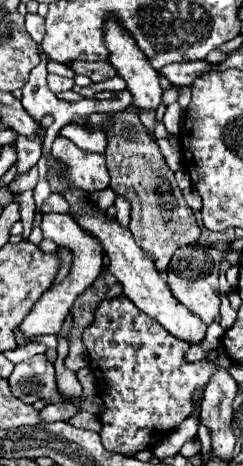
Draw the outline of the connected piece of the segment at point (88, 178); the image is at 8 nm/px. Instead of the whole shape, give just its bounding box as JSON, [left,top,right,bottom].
[48,136,110,194]

